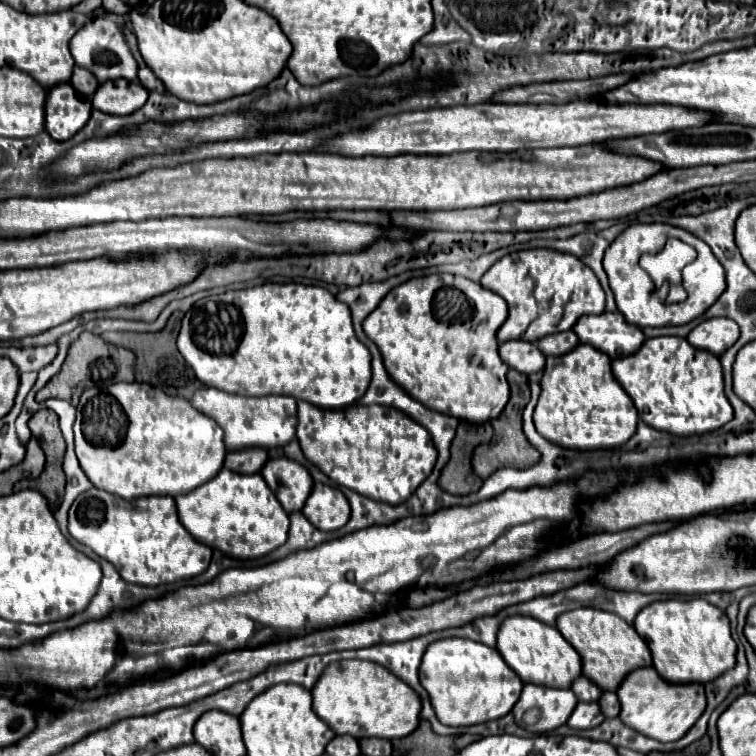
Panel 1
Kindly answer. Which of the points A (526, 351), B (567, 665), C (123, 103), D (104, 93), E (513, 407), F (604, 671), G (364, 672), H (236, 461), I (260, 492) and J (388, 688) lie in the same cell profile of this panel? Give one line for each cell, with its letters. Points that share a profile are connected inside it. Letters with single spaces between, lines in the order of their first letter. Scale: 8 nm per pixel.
A
B
C D
E
F
G J
H
I

